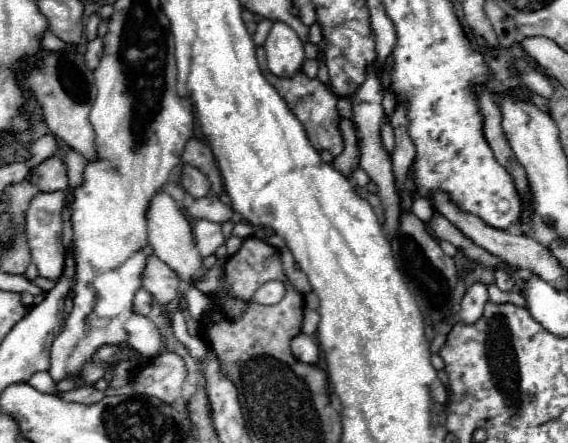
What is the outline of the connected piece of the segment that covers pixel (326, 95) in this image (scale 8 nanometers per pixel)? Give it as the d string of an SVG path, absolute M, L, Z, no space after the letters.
M259 46L257 48L257 60L259 60L259 66L263 68L267 80L277 88L277 92L285 98L285 102L289 104L289 108L293 110L293 114L299 118L299 122L305 126L305 132L311 140L311 144L317 148L317 150L329 150L333 156L339 156L343 152L343 136L341 136L341 130L339 130L339 116L337 116L337 96L321 82L321 80L309 80L303 72L295 74L295 78L275 78L267 68L265 68L265 50Z

